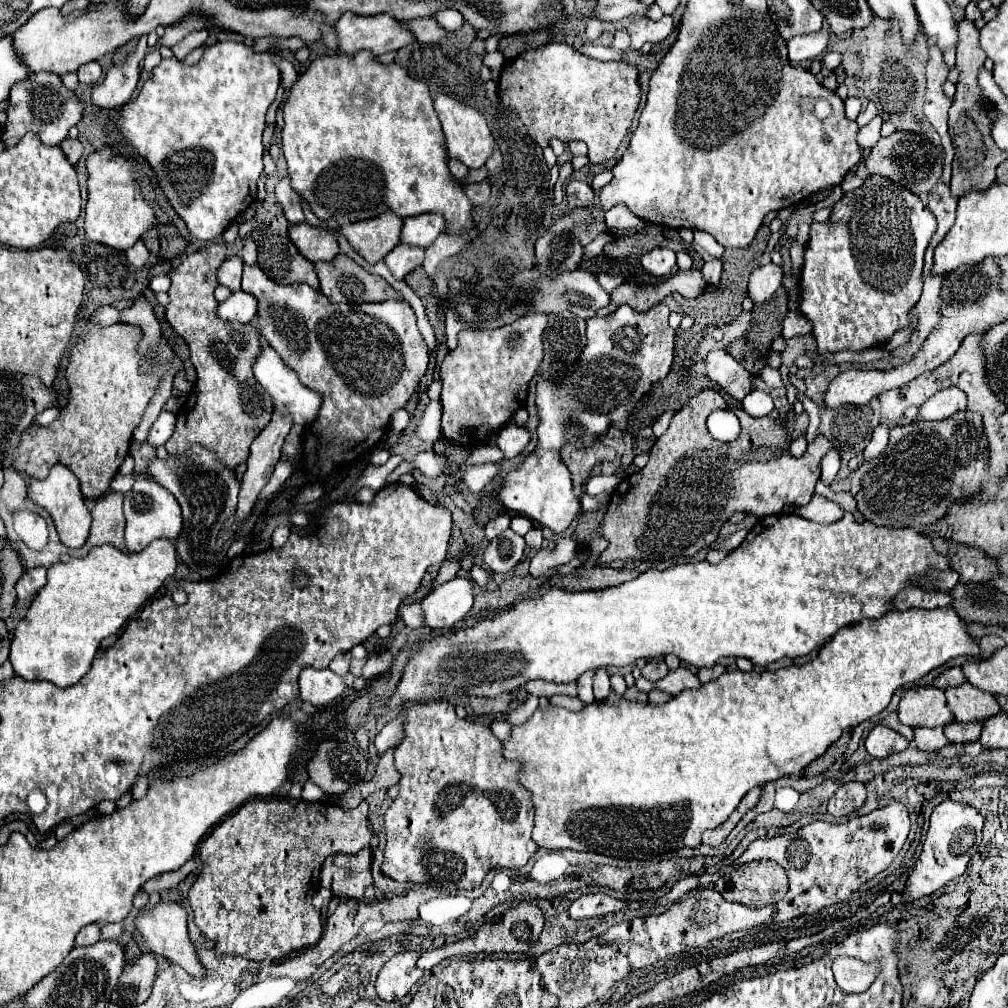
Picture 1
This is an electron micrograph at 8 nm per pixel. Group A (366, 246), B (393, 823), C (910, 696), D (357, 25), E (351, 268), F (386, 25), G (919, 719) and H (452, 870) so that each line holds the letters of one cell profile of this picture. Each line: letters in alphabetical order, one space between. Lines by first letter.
A
B H
C G
D F
E

